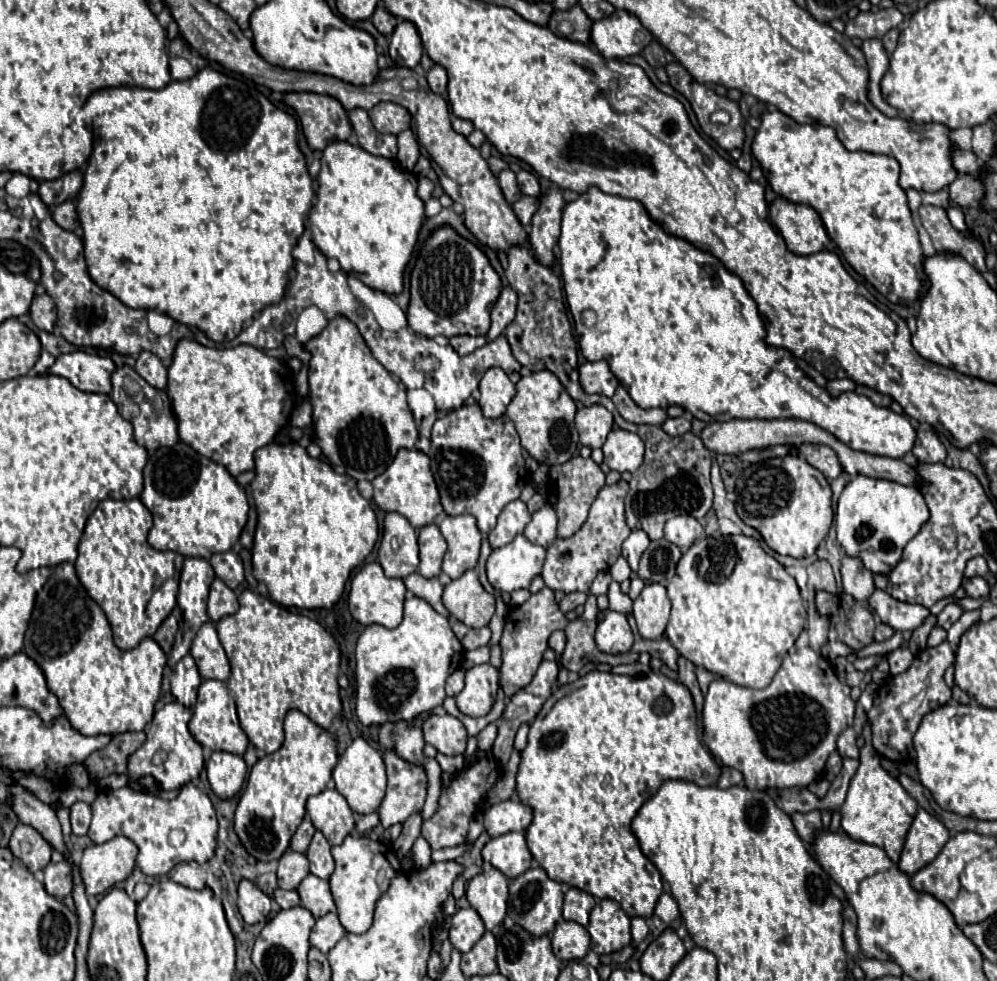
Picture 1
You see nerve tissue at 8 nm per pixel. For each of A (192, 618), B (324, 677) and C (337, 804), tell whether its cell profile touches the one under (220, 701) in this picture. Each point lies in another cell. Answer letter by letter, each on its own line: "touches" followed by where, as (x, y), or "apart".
A: apart
B: touches (237, 713)
C: apart

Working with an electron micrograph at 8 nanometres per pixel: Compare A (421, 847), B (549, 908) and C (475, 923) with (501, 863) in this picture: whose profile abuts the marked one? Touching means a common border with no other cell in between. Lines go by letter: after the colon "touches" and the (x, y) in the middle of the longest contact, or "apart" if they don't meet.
A: apart
B: touches (522, 873)
C: apart

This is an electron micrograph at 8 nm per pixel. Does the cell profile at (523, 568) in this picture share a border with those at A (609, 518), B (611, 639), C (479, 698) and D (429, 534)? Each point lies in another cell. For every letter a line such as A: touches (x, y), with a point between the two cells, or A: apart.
A: touches (544, 562)
B: apart
C: apart
D: apart

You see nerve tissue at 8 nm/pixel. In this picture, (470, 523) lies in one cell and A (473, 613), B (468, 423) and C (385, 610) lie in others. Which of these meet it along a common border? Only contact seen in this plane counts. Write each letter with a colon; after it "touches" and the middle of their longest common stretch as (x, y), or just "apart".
A: touches (463, 573)
B: touches (470, 515)
C: apart

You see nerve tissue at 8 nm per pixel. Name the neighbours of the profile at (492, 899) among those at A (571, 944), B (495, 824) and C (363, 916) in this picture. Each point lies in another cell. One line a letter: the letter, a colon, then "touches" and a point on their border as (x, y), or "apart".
A: apart
B: apart
C: apart

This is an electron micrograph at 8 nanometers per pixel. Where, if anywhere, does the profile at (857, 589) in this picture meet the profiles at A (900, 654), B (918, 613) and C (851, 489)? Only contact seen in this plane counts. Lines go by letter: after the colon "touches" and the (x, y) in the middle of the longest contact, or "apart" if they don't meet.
A: apart
B: touches (870, 595)
C: touches (860, 559)

